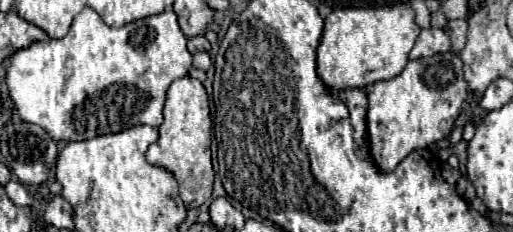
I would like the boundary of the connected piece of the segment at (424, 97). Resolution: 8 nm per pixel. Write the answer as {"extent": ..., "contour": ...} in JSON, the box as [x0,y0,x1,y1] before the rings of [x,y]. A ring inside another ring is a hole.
{"extent":[366,52,468,172],"contour":[[[454,52],[410,60],[398,76],[372,84],[366,122],[374,162],[384,172],[392,172],[412,150],[428,148],[448,138],[466,96],[468,84],[462,74],[462,60]]]}

